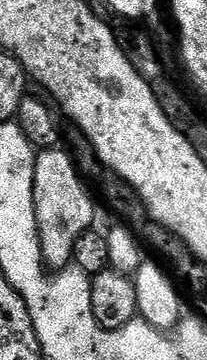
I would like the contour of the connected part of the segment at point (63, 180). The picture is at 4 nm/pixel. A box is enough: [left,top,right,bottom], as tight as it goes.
[33,147,96,271]

